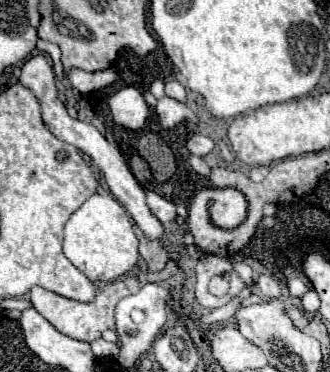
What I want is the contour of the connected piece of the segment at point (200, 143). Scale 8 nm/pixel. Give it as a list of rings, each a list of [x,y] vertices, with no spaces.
[[[194,133],[186,141],[186,149],[198,157],[206,157],[210,151],[214,151],[214,141],[202,133]]]

